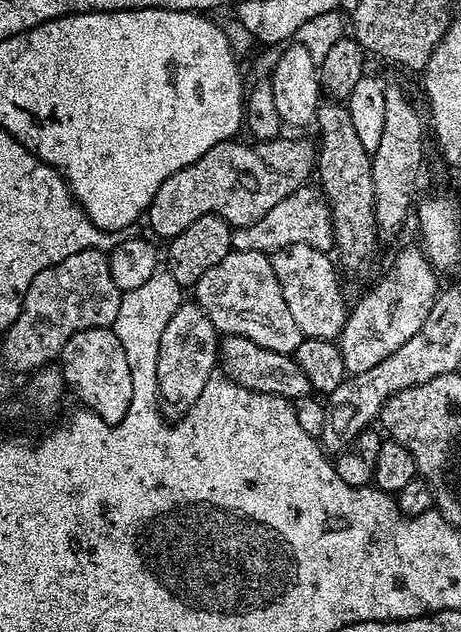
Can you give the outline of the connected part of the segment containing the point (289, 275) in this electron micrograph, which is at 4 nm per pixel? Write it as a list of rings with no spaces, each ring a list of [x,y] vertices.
[[[304,244],[272,252],[270,258],[273,274],[277,274],[277,282],[281,286],[281,294],[285,294],[285,306],[289,306],[289,314],[293,314],[293,322],[297,322],[303,337],[338,341],[347,321],[349,300],[347,304],[343,297],[343,288],[335,273],[336,261],[328,253]]]

